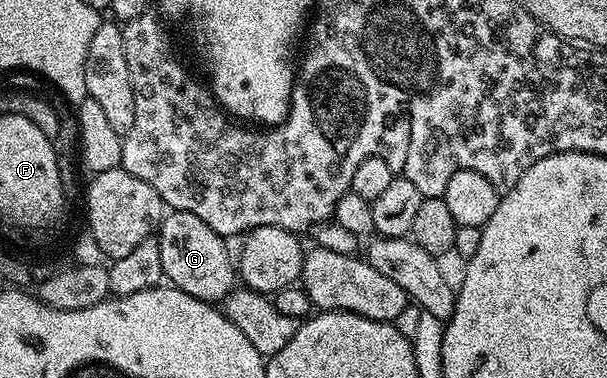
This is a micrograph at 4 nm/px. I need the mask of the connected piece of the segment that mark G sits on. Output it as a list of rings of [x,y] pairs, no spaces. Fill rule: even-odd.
[[[166,211],[161,217],[161,223],[155,233],[159,242],[159,255],[163,257],[163,274],[165,280],[172,287],[179,289],[183,294],[191,294],[191,298],[202,300],[204,304],[216,305],[229,297],[239,280],[239,273],[235,267],[234,257],[229,257],[229,248],[226,237],[215,234],[203,218],[195,218],[195,214],[186,212]]]

